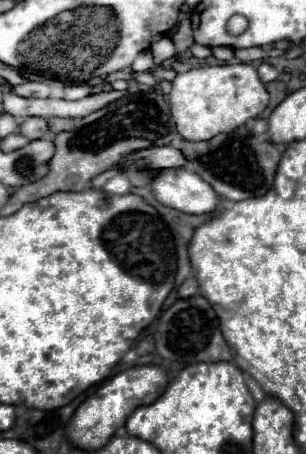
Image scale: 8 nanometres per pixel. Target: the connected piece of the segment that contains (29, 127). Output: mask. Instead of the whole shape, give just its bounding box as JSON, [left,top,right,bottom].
[19,118,51,140]

